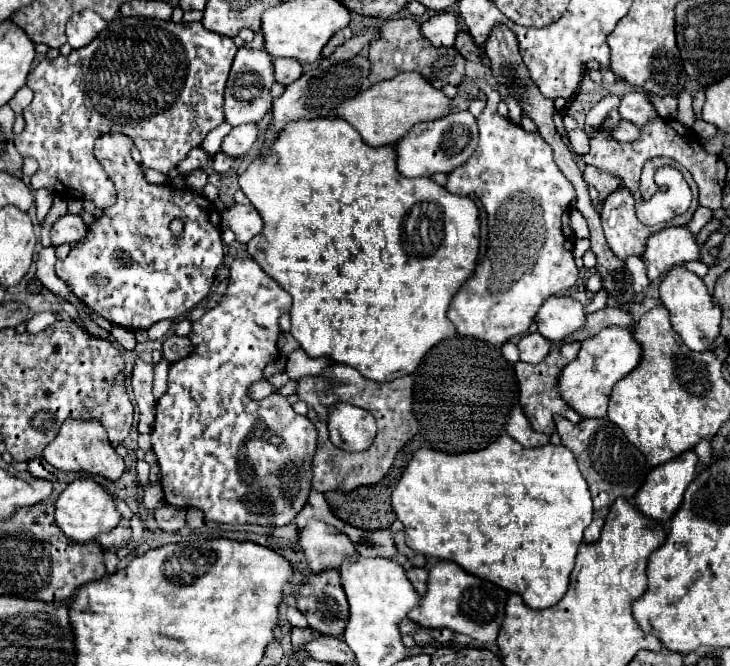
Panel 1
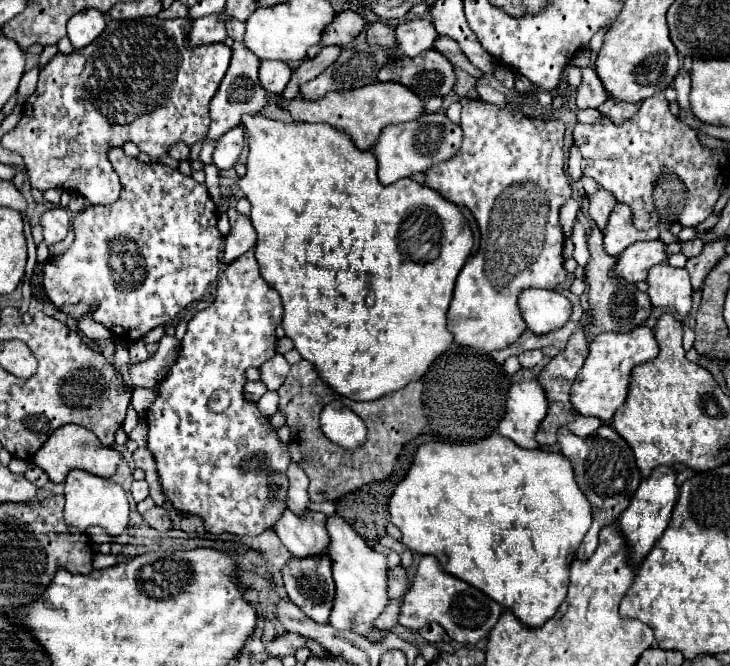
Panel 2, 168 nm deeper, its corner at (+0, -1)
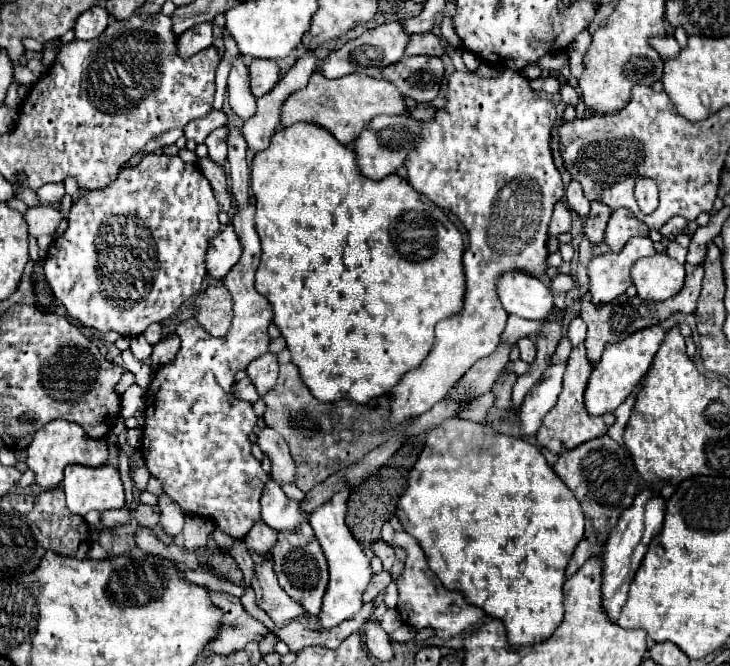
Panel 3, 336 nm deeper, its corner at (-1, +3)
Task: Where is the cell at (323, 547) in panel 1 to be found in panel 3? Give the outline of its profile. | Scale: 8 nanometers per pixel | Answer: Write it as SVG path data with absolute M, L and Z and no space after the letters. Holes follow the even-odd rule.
M264 455L261 462L265 474L269 474L269 482L265 484L265 494L261 494L261 520L273 530L297 530L301 522L307 520L307 514L301 512L295 500L289 500L281 486L271 480L271 464Z

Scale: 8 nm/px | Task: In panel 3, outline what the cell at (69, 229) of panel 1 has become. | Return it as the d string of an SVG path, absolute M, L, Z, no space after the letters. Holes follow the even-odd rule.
M43 204L37 208L27 208L27 212L23 214L23 218L29 224L29 234L31 236L41 236L41 234L55 234L59 222L61 222L61 214L57 208Z

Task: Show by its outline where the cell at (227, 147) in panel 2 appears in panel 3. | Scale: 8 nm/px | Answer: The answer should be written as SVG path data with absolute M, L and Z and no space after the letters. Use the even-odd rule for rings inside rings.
M217 128L213 130L207 140L205 146L209 150L209 158L217 164L225 164L227 160L227 130L225 128Z

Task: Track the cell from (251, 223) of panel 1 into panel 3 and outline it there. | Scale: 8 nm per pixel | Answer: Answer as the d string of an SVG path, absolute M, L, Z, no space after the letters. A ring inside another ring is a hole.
M227 224L227 228L219 232L207 248L207 254L205 254L207 274L213 280L223 280L227 272L237 264L239 256L241 256L241 244L237 242L237 234L233 226Z

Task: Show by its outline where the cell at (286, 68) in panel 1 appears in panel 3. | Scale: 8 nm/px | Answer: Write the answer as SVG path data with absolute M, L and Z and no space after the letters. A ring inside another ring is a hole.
M251 60L249 62L251 92L255 98L265 96L279 80L279 68L273 60Z

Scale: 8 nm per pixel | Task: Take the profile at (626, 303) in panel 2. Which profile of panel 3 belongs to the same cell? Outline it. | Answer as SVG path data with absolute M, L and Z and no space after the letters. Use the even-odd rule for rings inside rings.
M685 264L685 270L687 270L687 276L685 276L685 284L681 288L681 292L665 302L645 302L645 300L637 300L637 298L627 298L625 294L619 296L617 300L597 308L591 304L589 300L589 294L583 296L581 300L581 318L585 320L587 324L587 338L585 338L585 348L587 348L587 358L589 358L589 364L595 366L597 360L601 360L601 352L605 350L607 344L617 344L621 340L625 340L627 336L631 336L633 332L637 330L643 330L643 328L649 328L653 324L659 324L663 320L667 320L671 314L675 312L683 312L683 314L691 314L697 306L697 298L699 298L699 292L701 292L701 278L703 278L703 268L701 266L691 266L691 264Z

